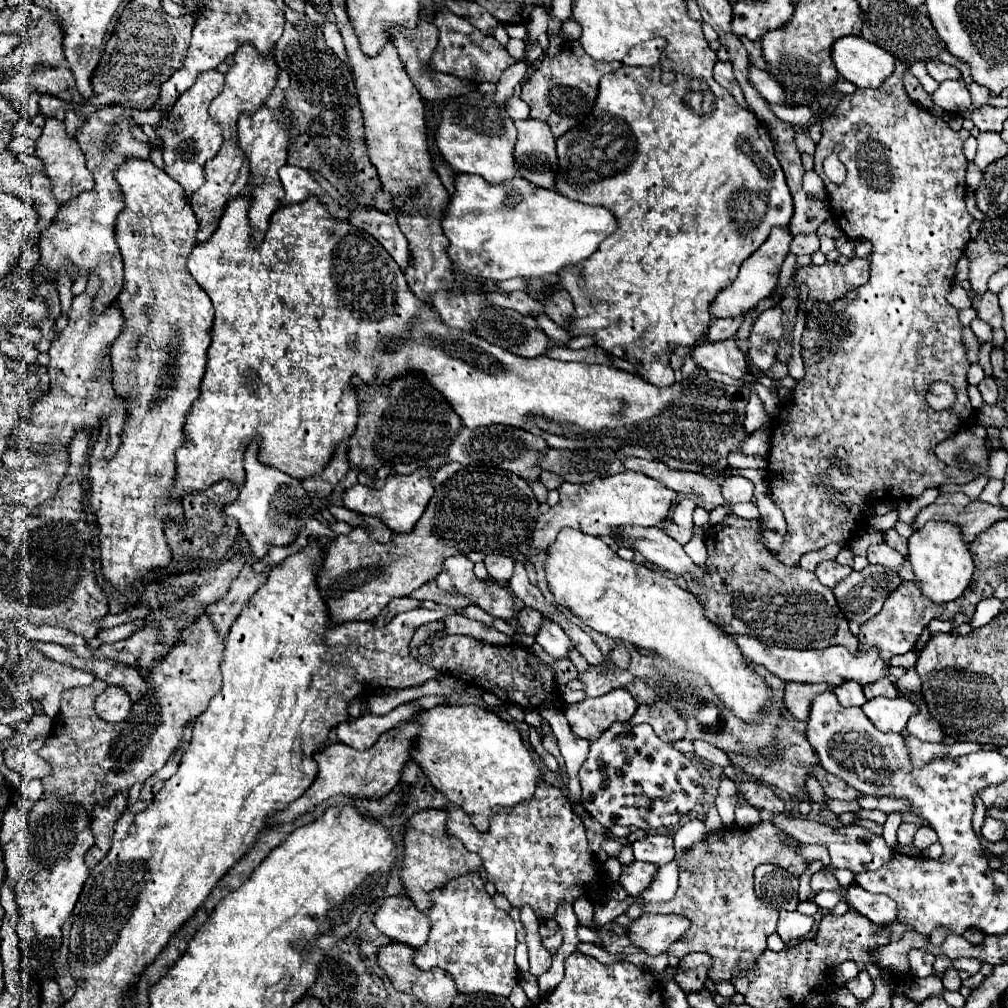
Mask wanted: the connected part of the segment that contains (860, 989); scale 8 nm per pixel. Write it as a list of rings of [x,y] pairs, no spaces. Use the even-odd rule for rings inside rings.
[[[862,970],[854,980],[846,982],[846,988],[858,998],[858,1000],[866,1000],[872,996],[874,992],[874,984],[872,984],[872,978],[868,976],[866,970]]]

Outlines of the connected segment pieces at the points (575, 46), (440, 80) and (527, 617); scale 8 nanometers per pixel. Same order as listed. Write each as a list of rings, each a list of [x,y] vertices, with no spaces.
[[[568,42],[564,50],[556,58],[544,56],[540,66],[530,74],[530,78],[522,84],[520,98],[530,106],[530,116],[544,120],[552,134],[558,138],[566,130],[570,130],[578,120],[582,120],[588,110],[594,106],[594,98],[598,94],[598,80],[604,70],[616,70],[612,64],[602,64],[584,54],[578,42]]]
[[[420,20],[418,26],[414,30],[396,30],[396,36],[392,36],[392,42],[400,54],[400,60],[408,72],[408,76],[412,78],[414,82],[414,88],[422,94],[422,98],[426,100],[444,100],[444,98],[450,98],[450,96],[460,96],[460,94],[466,94],[470,90],[474,90],[474,86],[470,82],[464,82],[456,76],[450,76],[450,74],[440,74],[440,72],[434,72],[428,62],[430,62],[430,56],[438,44],[438,30],[432,22],[426,22],[426,20]]]
[[[520,608],[520,612],[516,614],[516,620],[518,624],[522,626],[522,630],[528,634],[528,636],[536,636],[536,630],[540,628],[540,622],[544,620],[544,616],[532,608]]]

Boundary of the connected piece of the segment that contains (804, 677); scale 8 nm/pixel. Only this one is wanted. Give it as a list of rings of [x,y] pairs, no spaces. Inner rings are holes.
[[[730,634],[730,638],[738,644],[742,656],[752,662],[764,666],[768,672],[776,674],[784,682],[824,682],[830,686],[838,686],[844,680],[854,680],[860,686],[872,684],[878,678],[884,676],[884,668],[888,666],[886,660],[876,654],[876,650],[868,652],[858,652],[858,656],[852,656],[848,650],[842,646],[828,646],[824,650],[814,650],[814,648],[780,648],[780,646],[766,646],[760,640],[748,636],[748,634]]]

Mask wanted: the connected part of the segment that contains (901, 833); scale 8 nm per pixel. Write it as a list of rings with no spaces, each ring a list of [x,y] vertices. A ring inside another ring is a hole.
[[[902,822],[900,828],[898,828],[898,834],[896,834],[898,836],[898,844],[910,846],[912,840],[914,840],[916,830],[918,830],[918,824],[906,824],[906,822]]]

